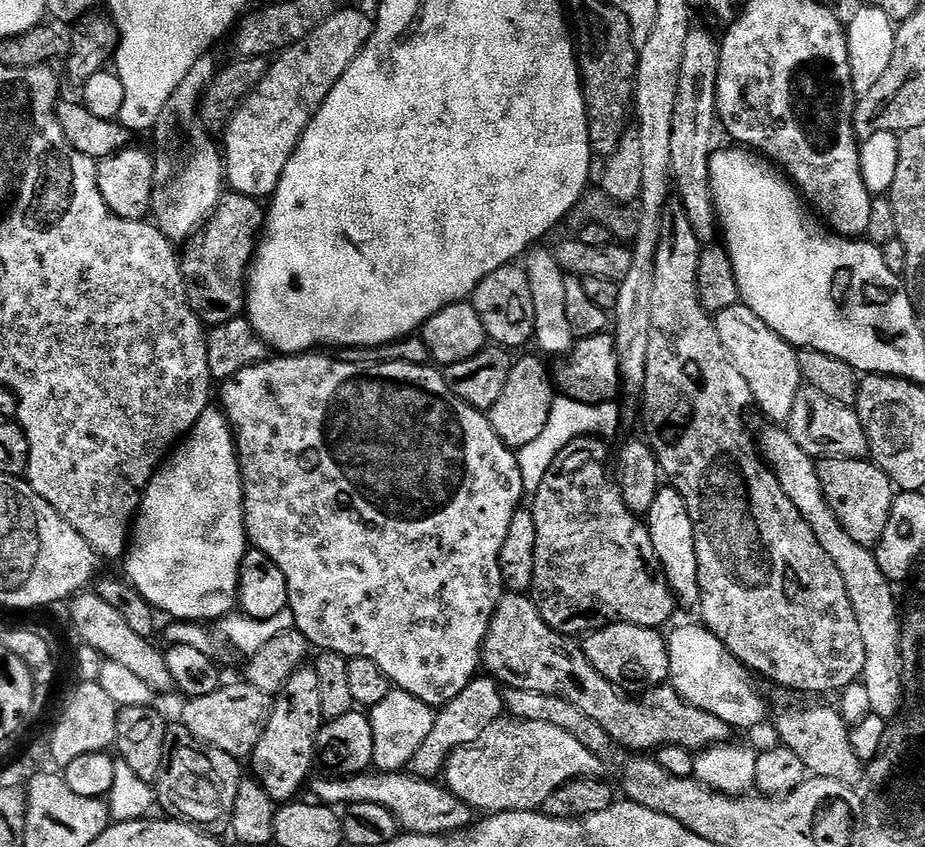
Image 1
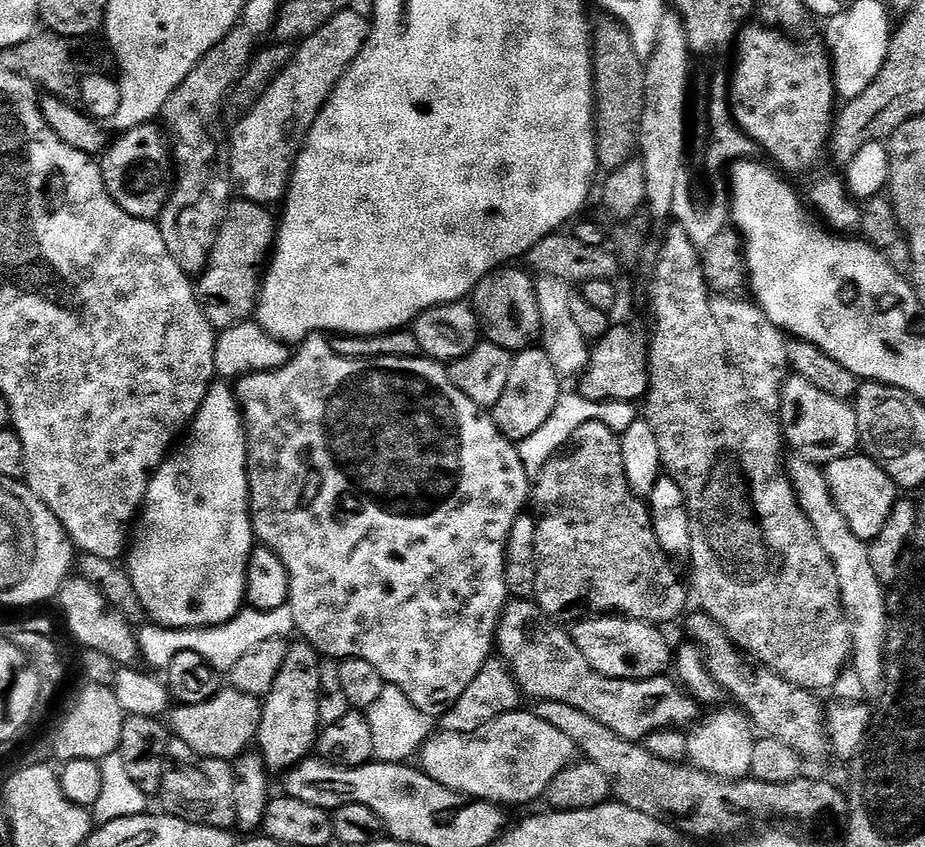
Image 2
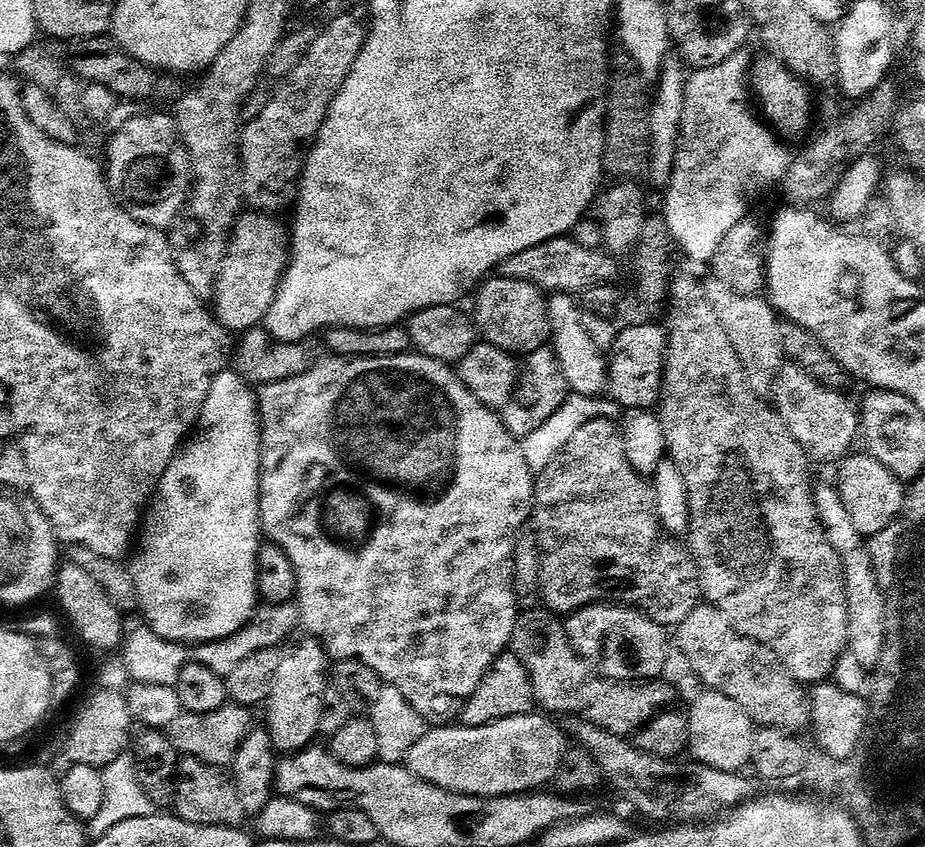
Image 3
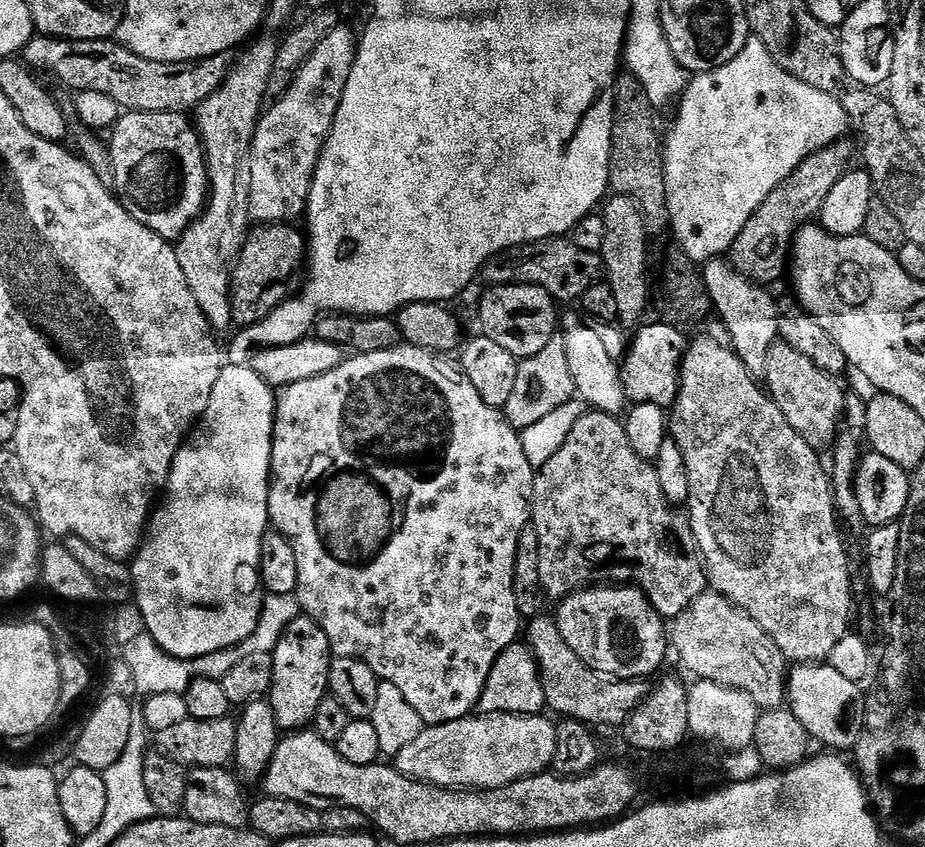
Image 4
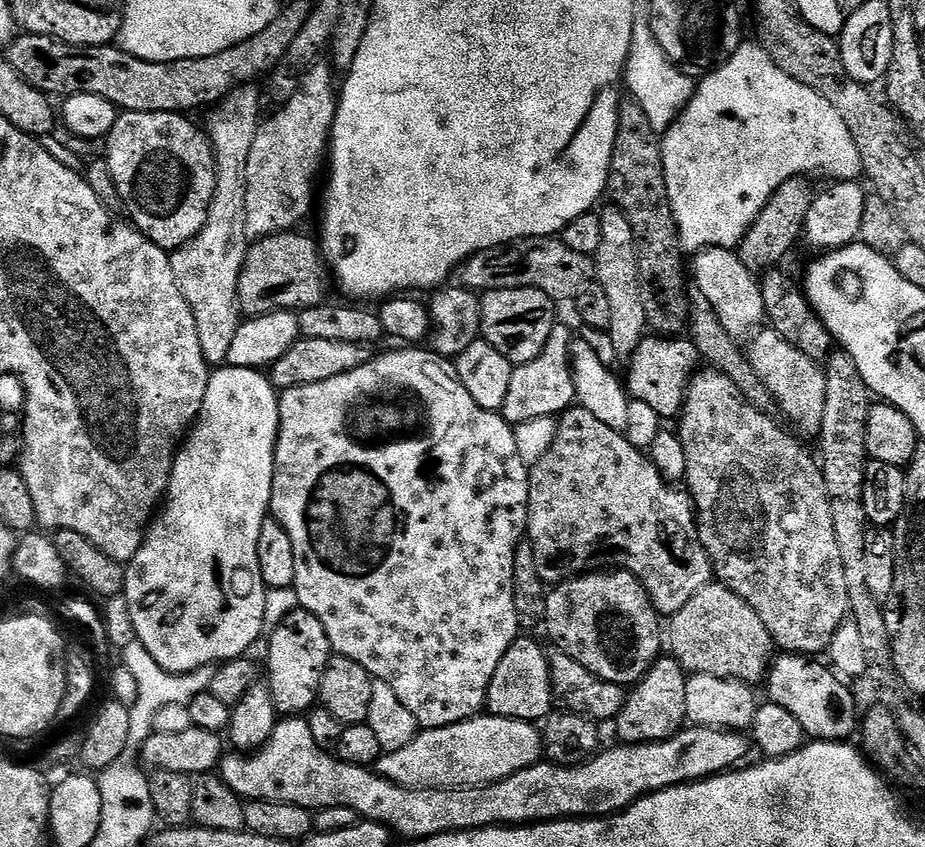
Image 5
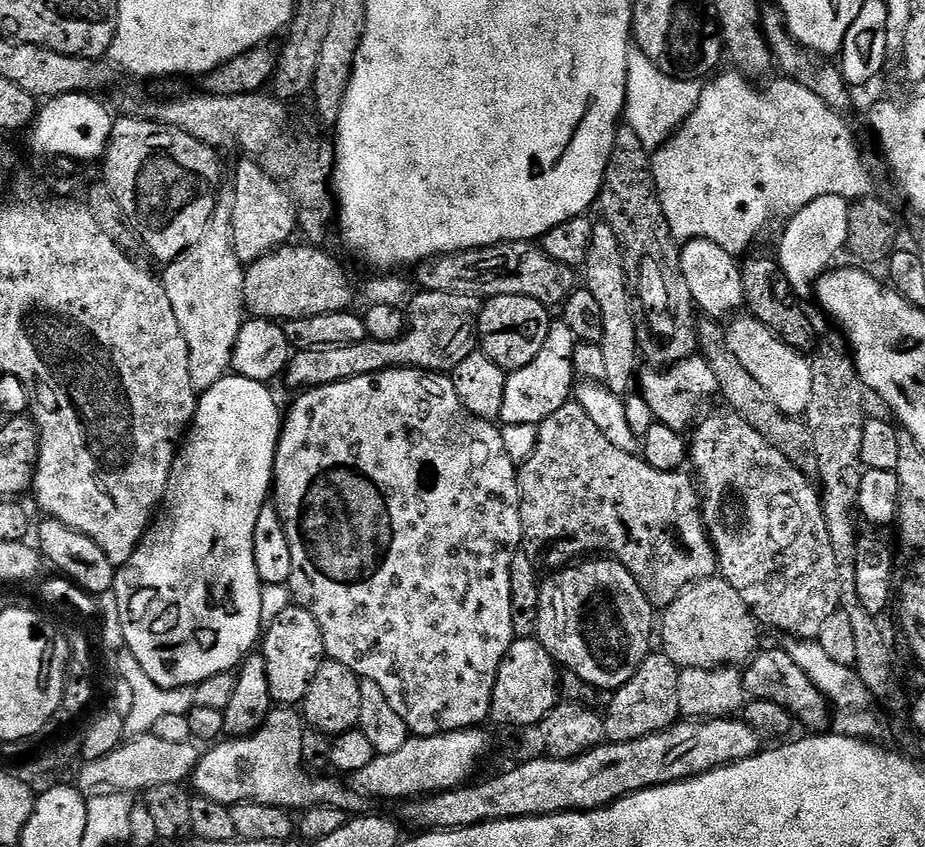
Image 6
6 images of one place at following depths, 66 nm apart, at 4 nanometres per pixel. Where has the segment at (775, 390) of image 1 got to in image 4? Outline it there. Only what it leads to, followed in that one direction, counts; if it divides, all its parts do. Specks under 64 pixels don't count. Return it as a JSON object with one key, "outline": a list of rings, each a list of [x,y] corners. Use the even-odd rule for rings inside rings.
{"outline":[[[723,259],[709,260],[703,268],[704,289],[708,292],[715,315],[720,315],[721,322],[728,327],[727,339],[732,351],[748,367],[749,372],[763,373],[768,351],[778,340],[778,308],[772,305],[772,296],[768,293],[771,291],[741,278]]]}

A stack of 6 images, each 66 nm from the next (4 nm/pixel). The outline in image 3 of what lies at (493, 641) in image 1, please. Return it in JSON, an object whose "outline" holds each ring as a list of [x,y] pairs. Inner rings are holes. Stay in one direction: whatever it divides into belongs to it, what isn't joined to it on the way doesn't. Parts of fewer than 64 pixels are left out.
{"outline":[[[540,606],[530,609],[529,612],[521,611],[517,615],[510,651],[520,659],[522,666],[526,666],[530,674],[530,682],[534,686],[537,705],[545,713],[561,712],[564,718],[585,720],[594,726],[602,726],[602,730],[613,732],[615,736],[631,737],[644,725],[649,724],[658,713],[671,709],[675,705],[672,703],[676,700],[676,692],[667,684],[667,679],[621,682],[590,674],[588,663],[572,649],[572,643],[564,633],[563,623],[553,613]]]}

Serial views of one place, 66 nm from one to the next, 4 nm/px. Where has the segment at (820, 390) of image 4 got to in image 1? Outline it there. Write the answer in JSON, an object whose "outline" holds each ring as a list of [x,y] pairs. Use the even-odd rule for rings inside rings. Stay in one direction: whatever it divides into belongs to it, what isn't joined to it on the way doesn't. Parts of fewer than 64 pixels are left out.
{"outline":[[[807,386],[801,387],[798,398],[794,398],[794,410],[786,421],[790,438],[806,450],[817,461],[821,460],[862,460],[869,455],[866,430],[851,404],[834,402],[826,394],[815,392]]]}

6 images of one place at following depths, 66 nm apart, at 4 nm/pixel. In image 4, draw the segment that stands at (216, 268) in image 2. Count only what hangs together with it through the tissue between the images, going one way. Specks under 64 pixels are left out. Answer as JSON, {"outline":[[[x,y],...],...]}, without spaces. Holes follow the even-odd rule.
{"outline":[[[291,223],[266,224],[256,229],[240,245],[240,257],[232,270],[232,323],[237,329],[252,328],[278,306],[291,300],[296,284],[288,280],[306,264],[306,236]]]}

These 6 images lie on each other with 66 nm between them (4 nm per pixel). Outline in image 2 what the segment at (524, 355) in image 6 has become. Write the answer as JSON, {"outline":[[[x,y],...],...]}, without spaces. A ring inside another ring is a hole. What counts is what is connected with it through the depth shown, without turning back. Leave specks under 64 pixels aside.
{"outline":[[[505,266],[486,274],[470,297],[470,303],[480,320],[483,339],[513,354],[533,347],[541,339],[542,330],[542,310],[538,308],[536,280],[528,277],[529,273],[523,267],[516,267],[520,266]]]}

